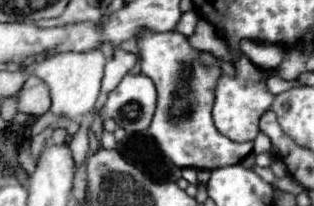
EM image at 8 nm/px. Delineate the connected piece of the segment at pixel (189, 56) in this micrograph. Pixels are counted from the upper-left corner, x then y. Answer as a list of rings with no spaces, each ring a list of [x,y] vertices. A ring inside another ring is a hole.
[[[162,32],[162,34],[142,34],[138,38],[138,48],[140,48],[140,68],[142,72],[154,82],[158,90],[158,106],[152,118],[152,124],[148,128],[148,135],[155,142],[158,142],[158,148],[162,155],[178,168],[196,168],[196,170],[216,170],[222,166],[230,164],[240,164],[242,158],[246,158],[252,152],[252,142],[232,142],[226,136],[222,136],[214,122],[212,122],[212,104],[214,104],[214,86],[220,76],[218,66],[204,66],[198,62],[198,50],[190,48],[188,38],[178,34],[178,32]]]

